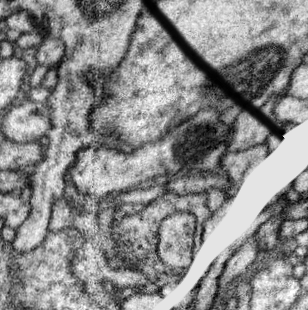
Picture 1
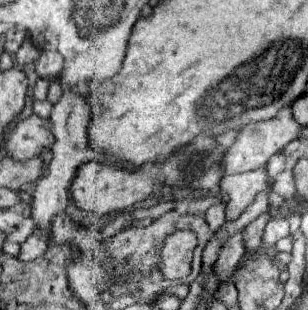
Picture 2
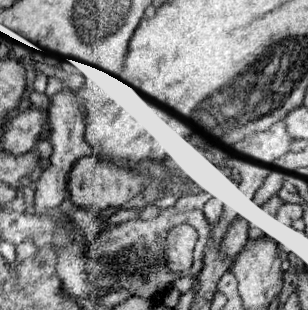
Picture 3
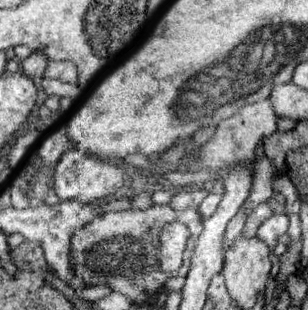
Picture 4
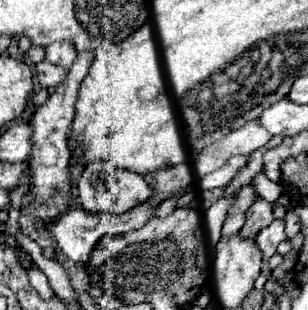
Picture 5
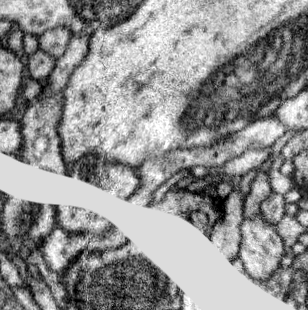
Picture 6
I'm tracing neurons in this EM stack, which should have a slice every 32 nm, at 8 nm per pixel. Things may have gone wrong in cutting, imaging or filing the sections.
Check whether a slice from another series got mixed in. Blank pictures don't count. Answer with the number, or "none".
none

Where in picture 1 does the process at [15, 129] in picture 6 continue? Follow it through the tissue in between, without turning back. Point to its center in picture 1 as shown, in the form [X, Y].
[29, 121]

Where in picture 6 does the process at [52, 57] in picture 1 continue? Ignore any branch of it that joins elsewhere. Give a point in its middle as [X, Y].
[55, 41]

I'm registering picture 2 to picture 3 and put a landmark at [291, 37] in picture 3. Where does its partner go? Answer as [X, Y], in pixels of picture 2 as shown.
[285, 36]

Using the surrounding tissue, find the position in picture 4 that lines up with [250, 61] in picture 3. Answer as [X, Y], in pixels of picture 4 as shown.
[236, 45]

